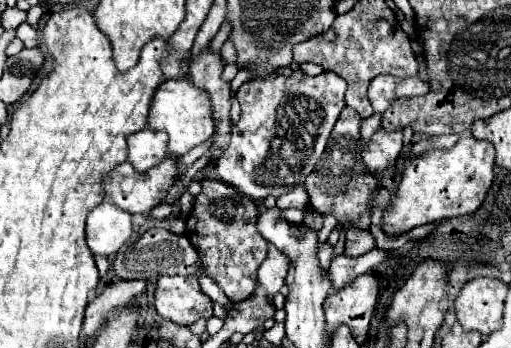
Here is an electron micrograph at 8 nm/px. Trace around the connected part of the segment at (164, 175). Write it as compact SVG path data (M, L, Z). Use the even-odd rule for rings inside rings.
M167 156L157 168L151 168L149 172L137 172L131 164L123 162L103 176L101 184L105 190L105 198L129 214L149 214L155 206L161 204L161 198L171 188L173 178L177 176L175 164L177 164L177 160L169 160L169 156Z

